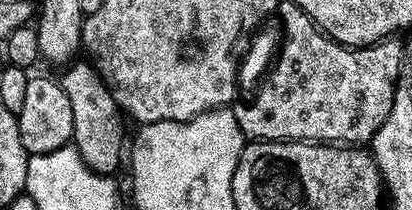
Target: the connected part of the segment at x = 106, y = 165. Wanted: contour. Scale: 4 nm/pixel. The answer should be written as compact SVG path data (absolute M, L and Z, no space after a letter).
M75 60L66 67L61 75L63 91L69 96L69 109L73 112L73 136L71 142L79 151L81 160L94 174L114 175L119 166L119 157L124 157L123 118L117 100L113 100L111 89L99 75L90 61Z

